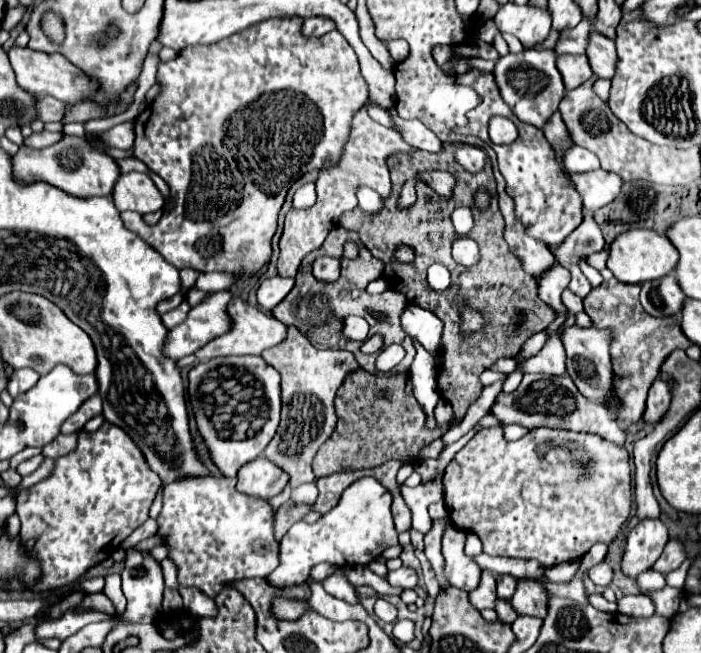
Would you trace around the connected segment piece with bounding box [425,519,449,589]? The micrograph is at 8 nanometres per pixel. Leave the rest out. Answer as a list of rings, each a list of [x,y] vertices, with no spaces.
[[[437,519],[437,521],[433,521],[431,529],[425,533],[425,555],[431,561],[431,567],[435,569],[435,575],[439,579],[441,589],[449,587],[447,579],[443,577],[443,557],[441,557],[441,537],[443,537],[445,527],[447,527],[447,521]]]

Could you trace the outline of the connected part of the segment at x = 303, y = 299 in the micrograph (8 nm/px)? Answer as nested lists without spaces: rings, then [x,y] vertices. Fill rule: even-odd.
[[[335,227],[329,237],[325,239],[325,243],[309,253],[301,267],[299,267],[299,273],[297,273],[297,283],[293,287],[293,291],[273,309],[273,315],[285,323],[285,325],[295,325],[301,333],[307,335],[307,339],[315,345],[315,347],[321,347],[321,349],[349,349],[351,351],[351,343],[345,339],[343,335],[343,323],[345,323],[345,317],[349,315],[361,315],[363,319],[367,319],[367,323],[371,325],[371,335],[381,335],[385,345],[389,343],[403,343],[403,349],[405,349],[405,359],[398,365],[398,370],[394,370],[396,373],[407,373],[409,367],[411,367],[411,361],[415,357],[415,347],[411,343],[411,337],[403,331],[401,327],[401,313],[403,309],[407,307],[407,299],[401,292],[394,292],[394,294],[376,294],[367,295],[367,285],[373,281],[373,279],[379,279],[383,275],[383,269],[385,269],[385,263],[381,263],[381,259],[375,259],[367,247],[361,245],[361,255],[357,259],[341,259],[341,277],[333,283],[325,283],[325,281],[317,281],[311,273],[311,265],[317,257],[323,257],[323,255],[331,255],[331,257],[341,257],[343,255],[343,243],[347,239],[353,239],[353,241],[359,241],[357,235],[353,231],[347,231],[343,227]],[[371,311],[385,311],[387,313],[387,321],[385,323],[379,323],[377,319],[373,319],[369,313]]]

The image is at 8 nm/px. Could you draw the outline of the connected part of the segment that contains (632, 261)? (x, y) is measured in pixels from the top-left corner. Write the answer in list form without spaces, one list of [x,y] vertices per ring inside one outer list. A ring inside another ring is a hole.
[[[633,229],[617,235],[617,239],[611,243],[607,267],[621,283],[645,283],[669,275],[675,269],[677,259],[679,253],[665,235],[659,235],[651,229]]]

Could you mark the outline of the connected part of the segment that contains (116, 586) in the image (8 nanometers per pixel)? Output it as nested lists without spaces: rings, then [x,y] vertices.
[[[109,574],[105,577],[103,592],[115,605],[116,612],[124,612],[127,600],[121,589],[121,577],[119,574]]]

